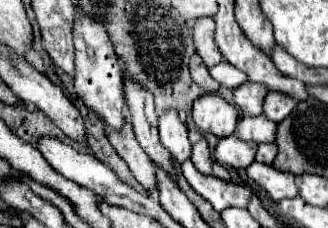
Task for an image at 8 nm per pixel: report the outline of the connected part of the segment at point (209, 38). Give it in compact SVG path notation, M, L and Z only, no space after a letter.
M203 17L195 23L193 27L193 41L195 41L195 49L197 53L203 57L205 65L211 69L213 65L217 65L223 55L219 53L219 47L215 45L215 19L213 17Z

